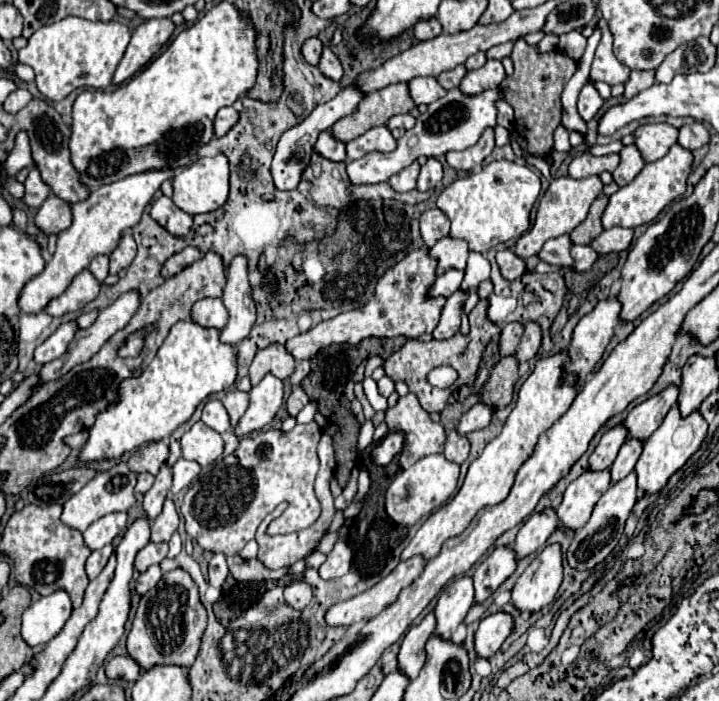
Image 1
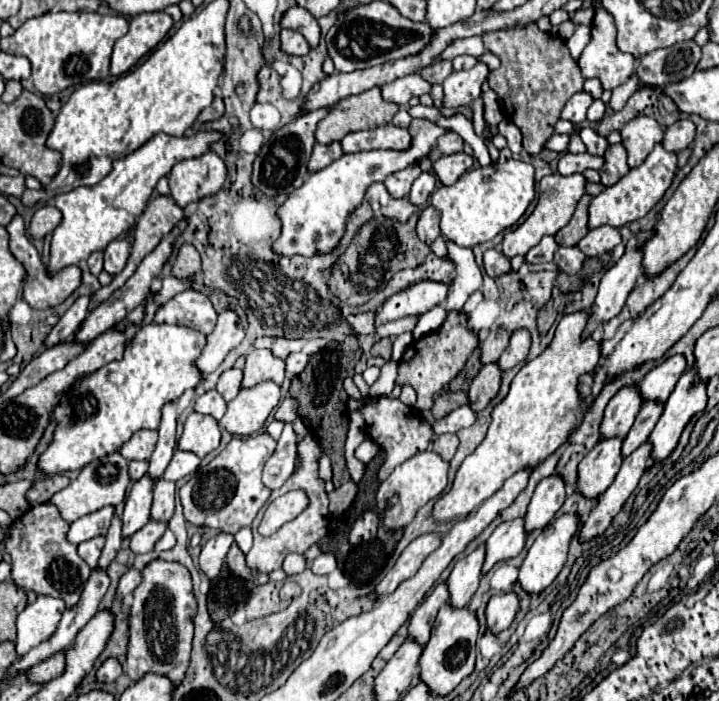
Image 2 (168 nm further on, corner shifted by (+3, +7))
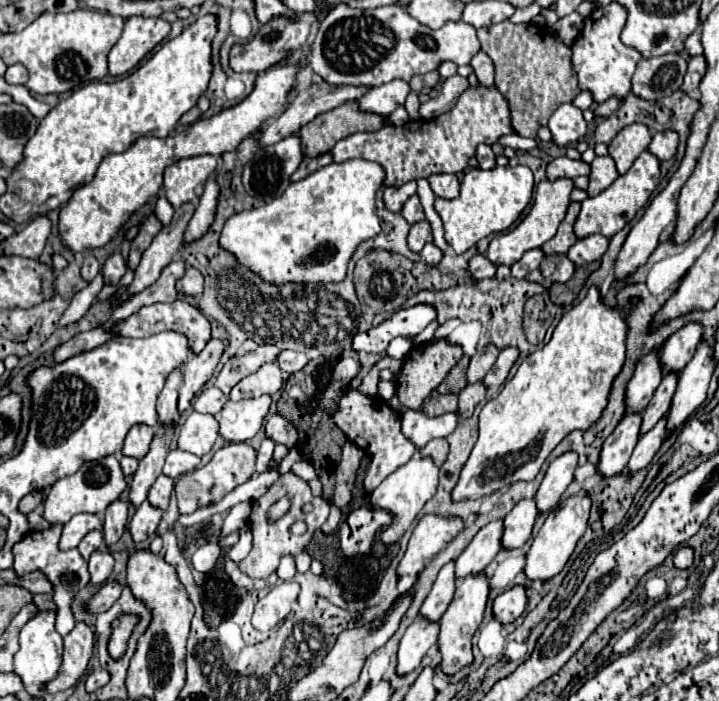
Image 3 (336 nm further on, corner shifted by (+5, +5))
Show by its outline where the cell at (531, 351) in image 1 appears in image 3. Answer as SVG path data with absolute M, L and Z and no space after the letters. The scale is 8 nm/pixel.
M514 347L502 349L500 355L498 355L498 359L496 359L496 363L494 363L494 367L490 369L490 373L482 379L484 387L486 389L500 387L506 381L506 377L508 377L508 373L510 373L510 369L512 369L512 365L514 365L516 359L518 359L518 349L514 349Z

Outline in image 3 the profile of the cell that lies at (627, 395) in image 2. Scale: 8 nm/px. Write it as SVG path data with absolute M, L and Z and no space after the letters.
M654 349L648 355L644 355L636 365L634 377L630 379L626 389L626 409L632 413L644 411L656 387L660 385L662 375L664 369L660 363L660 349Z

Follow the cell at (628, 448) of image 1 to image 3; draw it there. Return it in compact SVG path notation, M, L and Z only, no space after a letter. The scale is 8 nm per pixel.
M670 371L662 377L662 383L660 387L656 389L652 401L648 403L646 411L644 411L644 421L642 421L642 429L640 433L644 435L646 431L650 431L670 409L670 403L672 403L672 397L674 397L674 391L676 391L676 385L678 385L678 373Z

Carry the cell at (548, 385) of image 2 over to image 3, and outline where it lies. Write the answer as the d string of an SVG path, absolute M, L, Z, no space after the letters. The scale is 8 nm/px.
M590 287L588 295L560 319L552 333L552 339L542 349L530 353L518 367L516 375L510 381L506 381L500 395L482 407L478 415L480 435L460 473L460 481L452 491L454 501L480 499L482 495L490 495L492 491L502 489L514 479L532 481L538 475L546 457L568 433L576 429L586 431L600 419L604 407L608 405L612 383L616 375L622 371L626 359L626 315L628 311L622 307L604 305L600 291L596 287Z

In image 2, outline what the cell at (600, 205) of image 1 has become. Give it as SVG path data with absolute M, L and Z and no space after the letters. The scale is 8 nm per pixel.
M584 195L578 201L578 207L570 219L570 223L566 227L562 227L556 235L558 245L576 245L586 233L588 233L588 207L590 207L592 195Z

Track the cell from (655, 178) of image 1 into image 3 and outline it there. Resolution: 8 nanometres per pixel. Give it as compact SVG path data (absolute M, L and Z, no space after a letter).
M648 151L640 153L638 159L632 163L630 171L626 175L620 175L608 189L604 189L600 195L596 197L588 197L582 201L582 211L574 223L574 233L578 239L584 239L588 235L600 233L604 237L612 237L616 235L634 215L638 209L642 209L648 199L652 197L656 185L660 179L660 161L654 159L654 155L650 155Z

